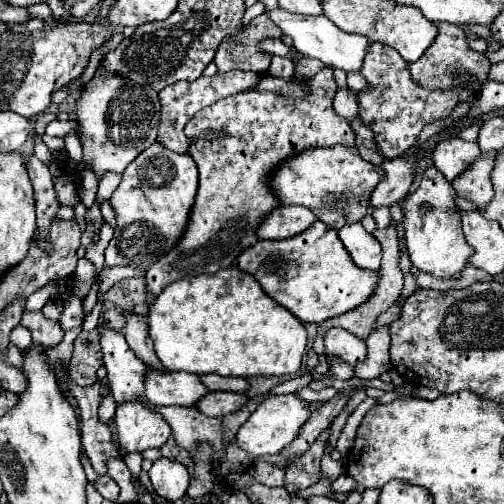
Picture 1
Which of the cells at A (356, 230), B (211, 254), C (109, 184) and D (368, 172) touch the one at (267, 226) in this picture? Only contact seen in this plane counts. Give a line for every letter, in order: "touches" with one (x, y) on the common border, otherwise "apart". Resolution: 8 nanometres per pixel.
A: apart
B: touches (264, 219)
C: apart
D: touches (303, 206)

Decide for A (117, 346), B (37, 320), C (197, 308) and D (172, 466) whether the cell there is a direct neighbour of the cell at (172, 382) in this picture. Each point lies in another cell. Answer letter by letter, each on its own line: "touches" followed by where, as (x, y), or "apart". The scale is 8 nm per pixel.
A: touches (143, 382)
B: apart
C: touches (184, 371)
D: apart

